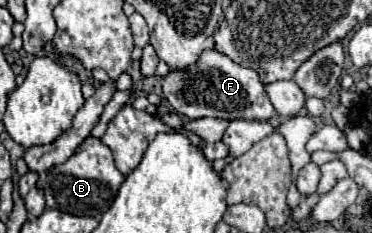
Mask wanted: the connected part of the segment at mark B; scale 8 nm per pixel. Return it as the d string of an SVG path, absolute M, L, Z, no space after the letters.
M89 135L77 151L61 165L55 165L45 181L45 201L47 207L59 209L71 215L89 215L89 217L101 217L111 203L117 197L117 191L121 183L125 181L123 173L113 163L113 153L107 145L101 143L101 139Z

